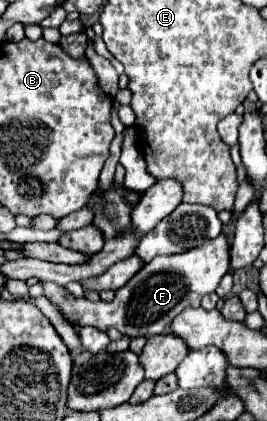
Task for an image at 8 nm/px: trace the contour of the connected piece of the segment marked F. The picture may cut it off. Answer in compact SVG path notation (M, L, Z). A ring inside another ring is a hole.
M221 233L217 239L209 239L203 245L183 251L181 255L157 257L145 263L139 273L135 273L121 289L115 291L115 299L111 303L99 301L91 303L85 297L75 297L67 287L59 287L53 281L39 279L37 283L43 287L43 295L61 311L61 315L75 327L97 327L107 331L109 327L119 329L127 337L151 337L165 333L165 327L185 309L199 307L201 297L213 293L229 271L229 243L227 235ZM145 309L145 313L143 313Z

